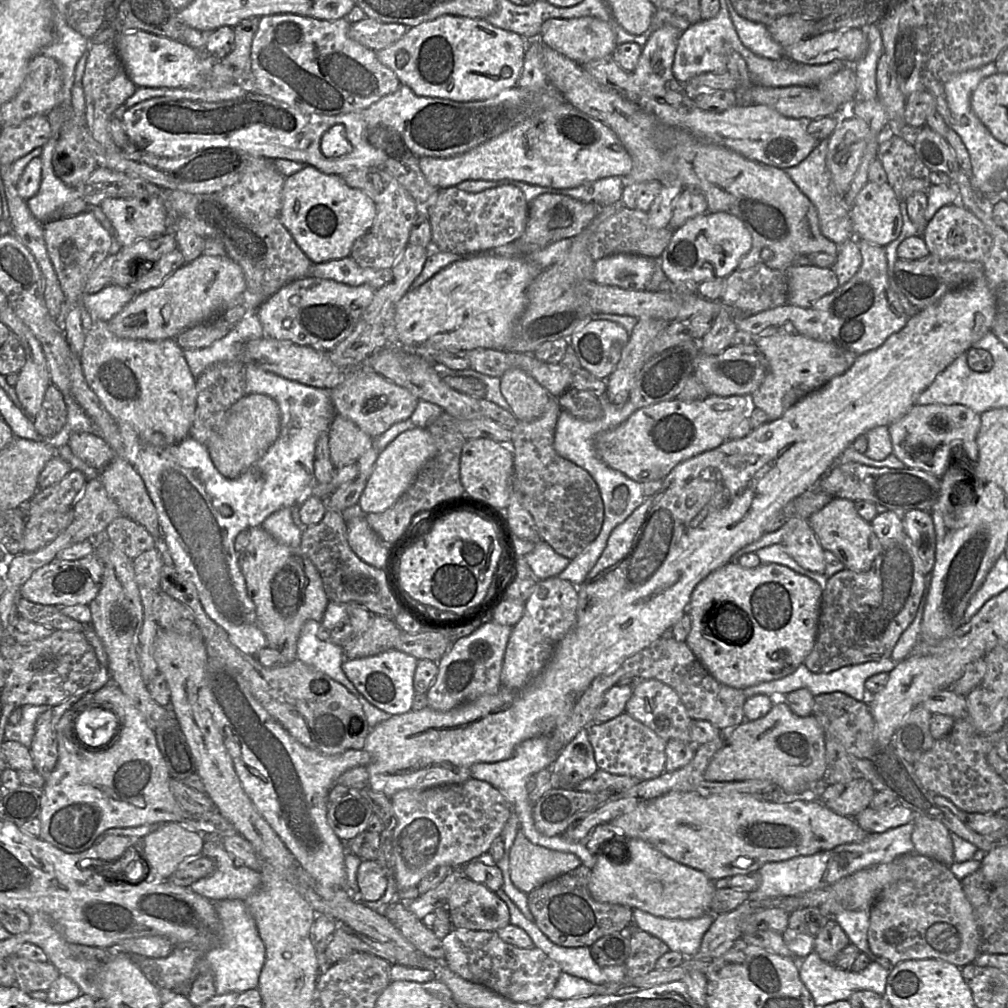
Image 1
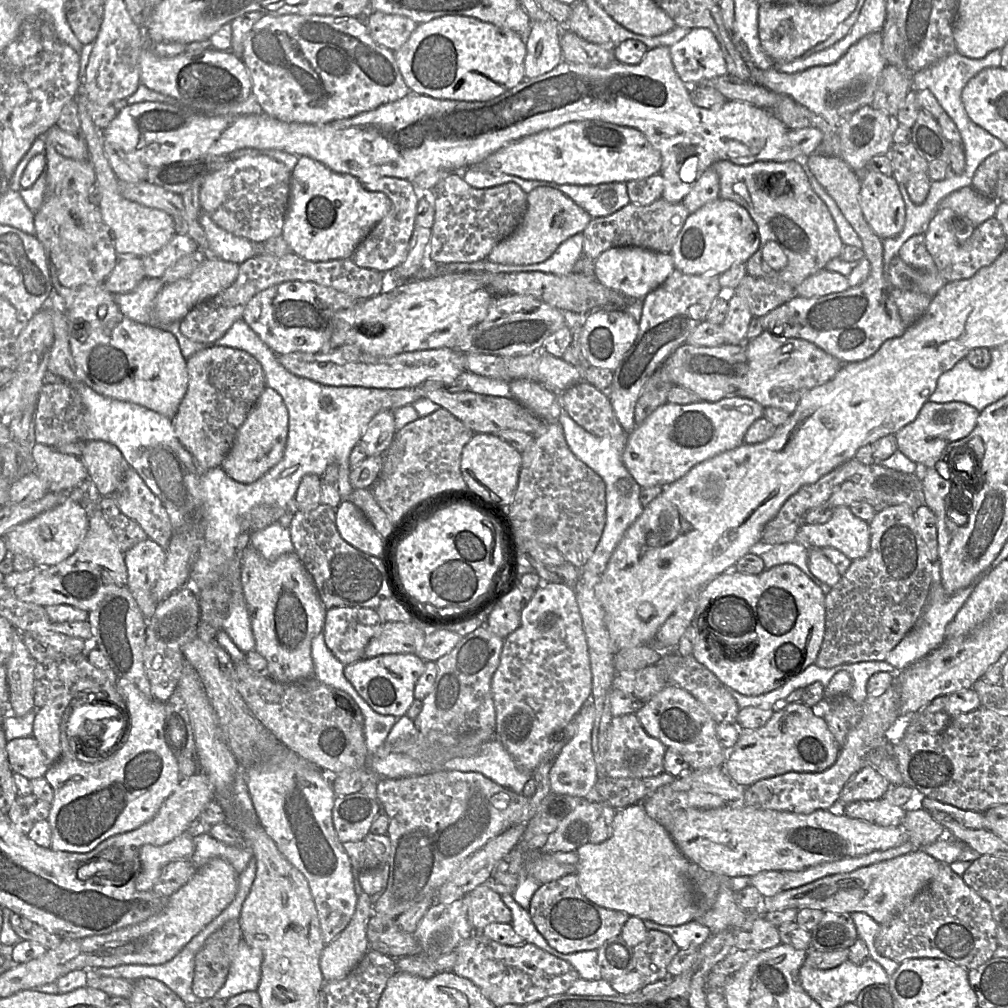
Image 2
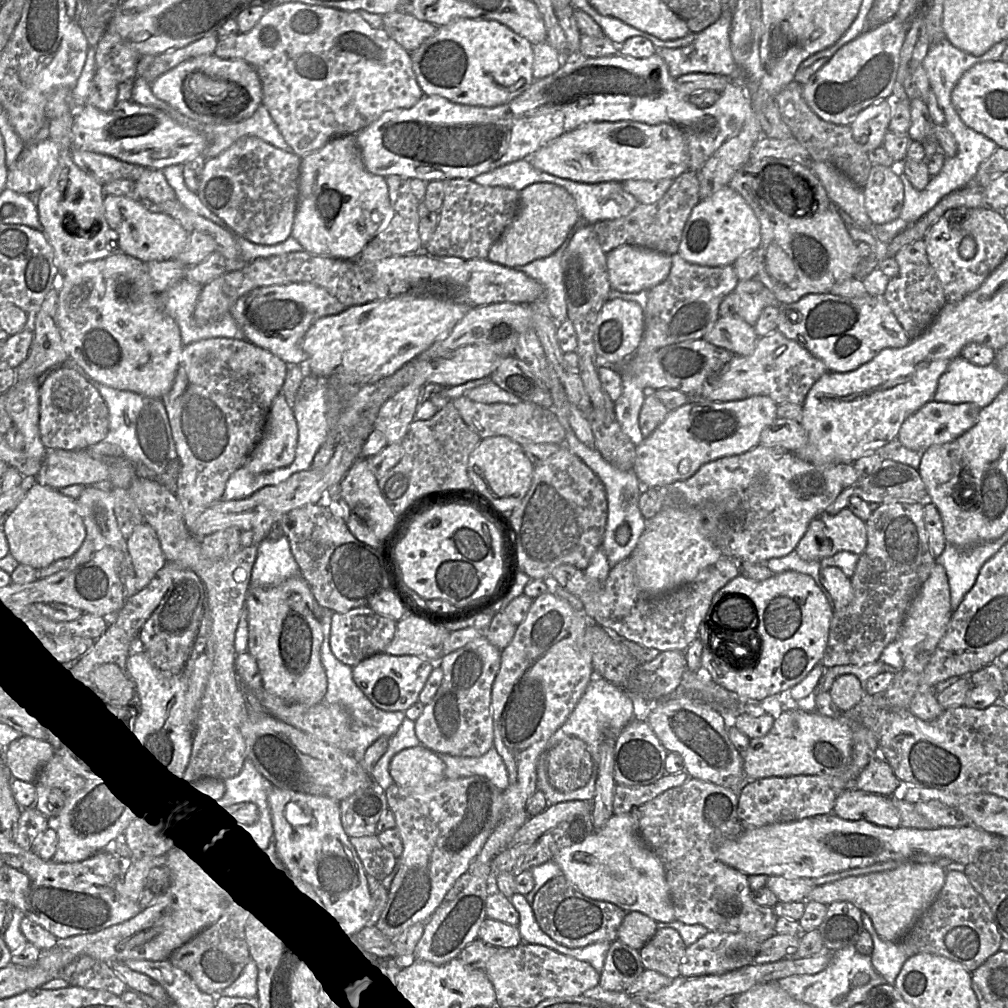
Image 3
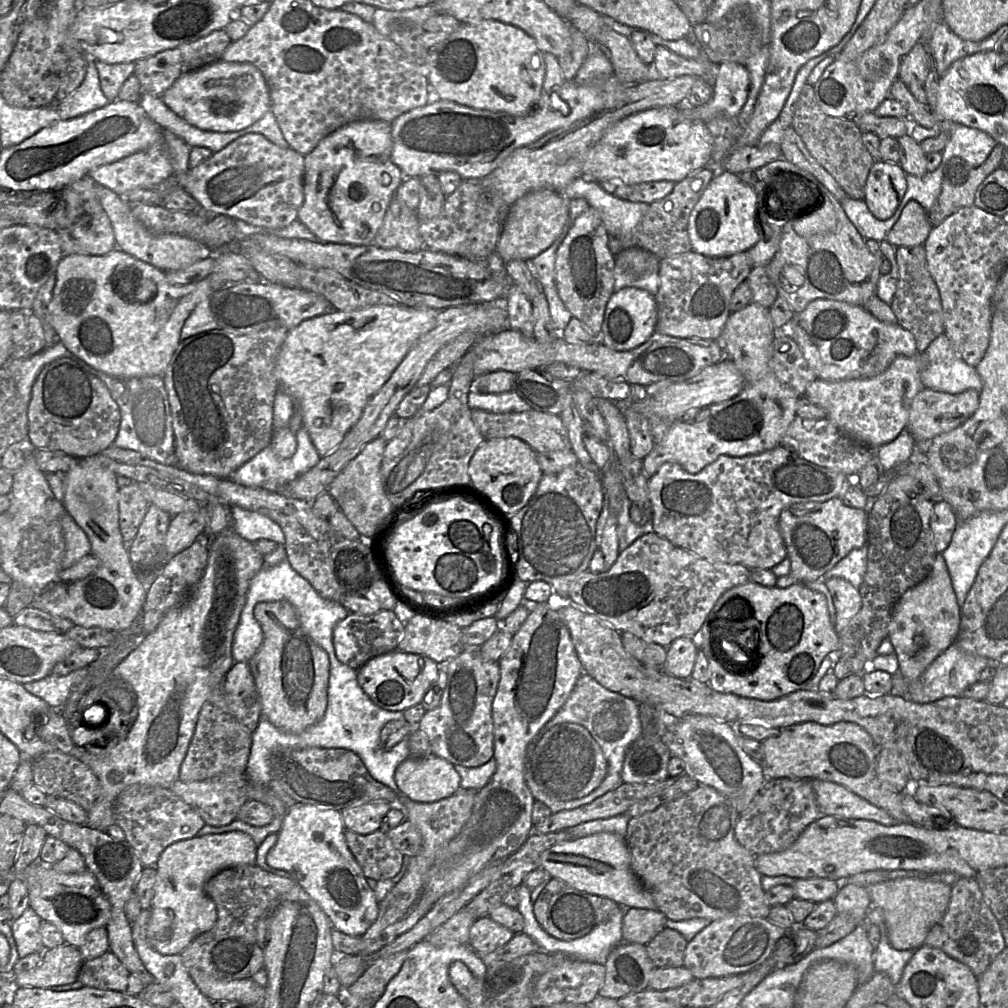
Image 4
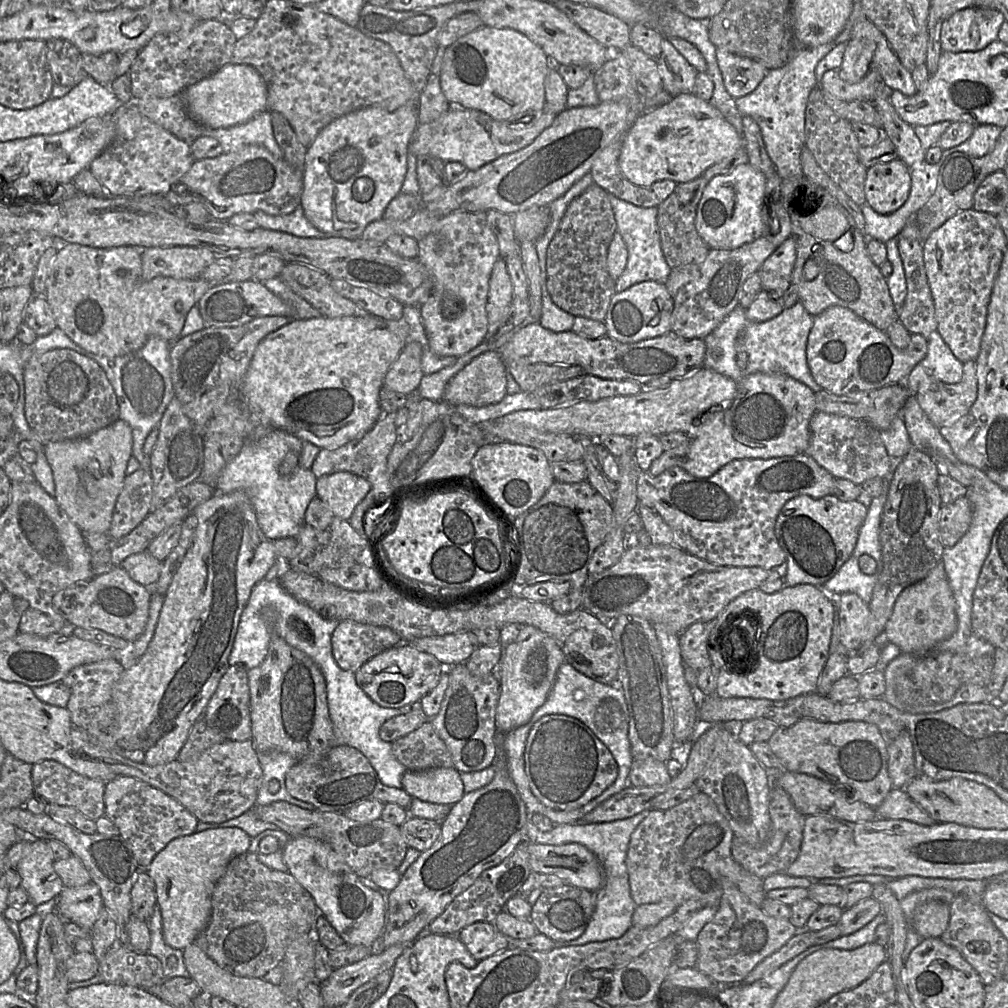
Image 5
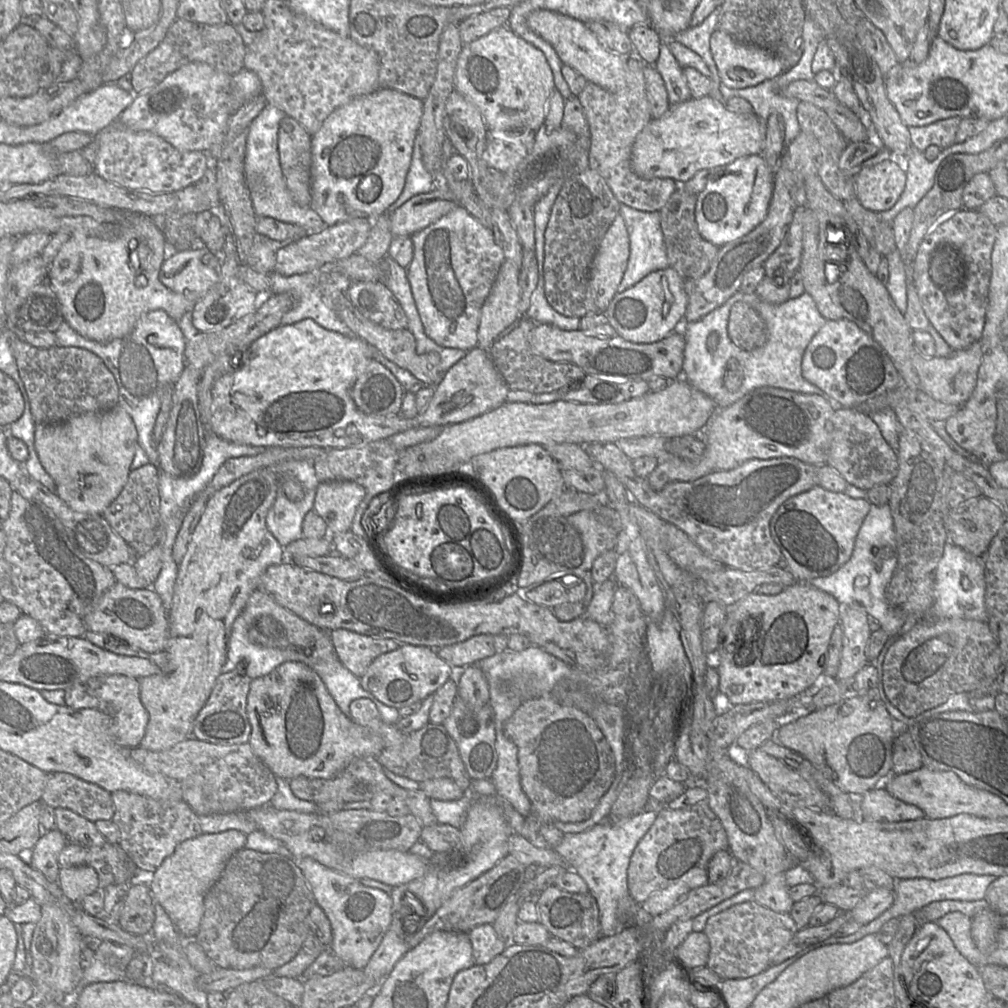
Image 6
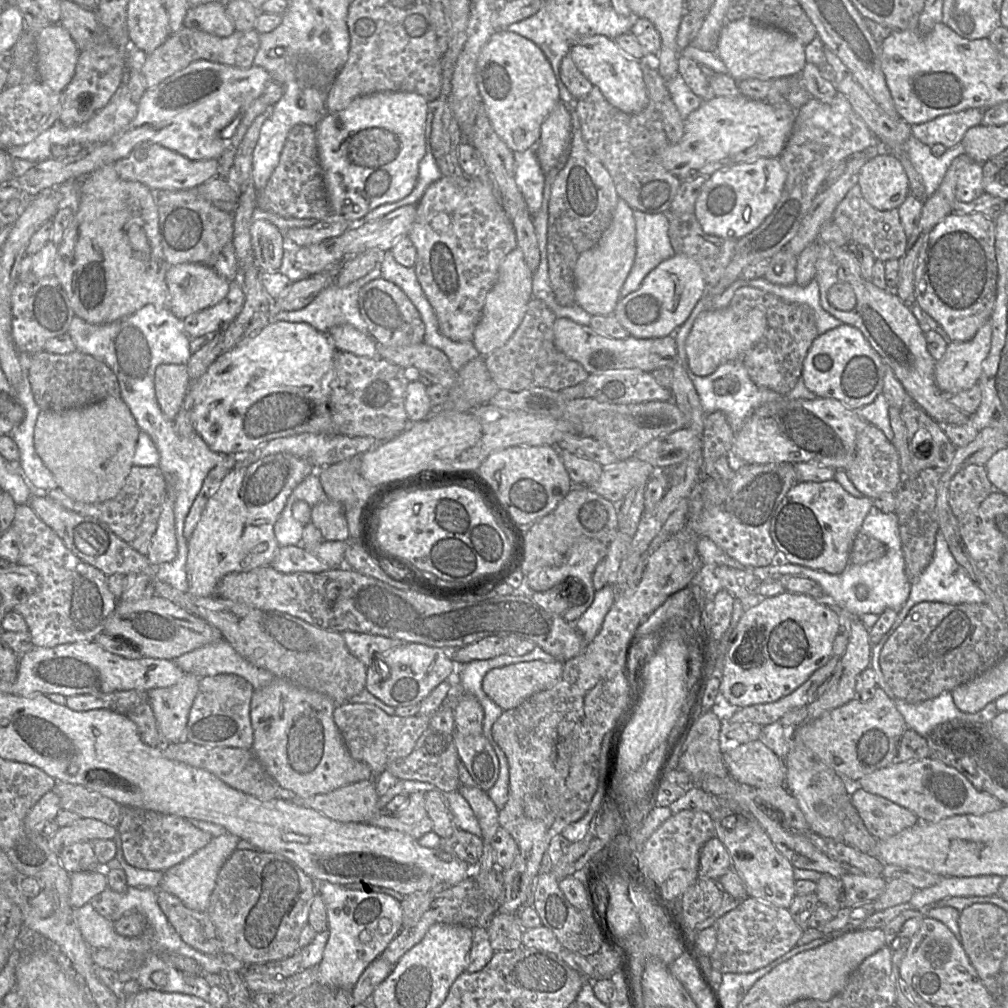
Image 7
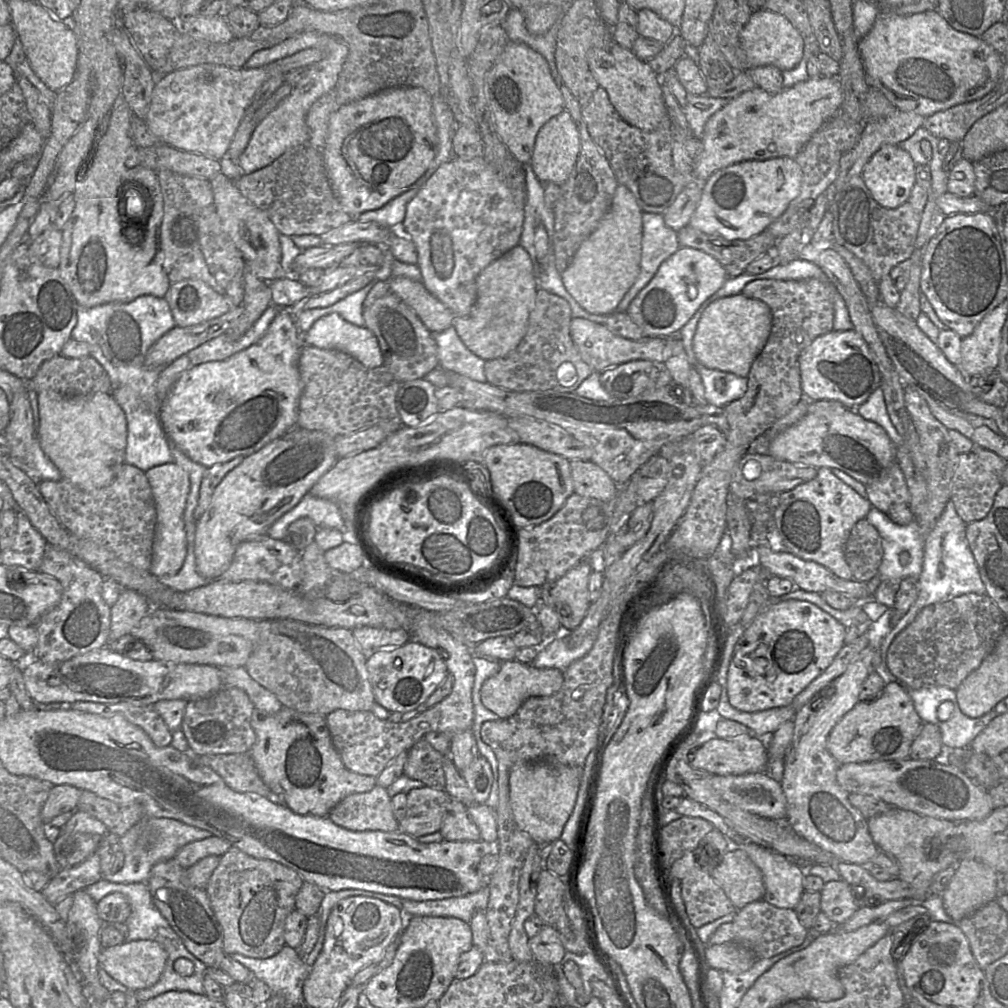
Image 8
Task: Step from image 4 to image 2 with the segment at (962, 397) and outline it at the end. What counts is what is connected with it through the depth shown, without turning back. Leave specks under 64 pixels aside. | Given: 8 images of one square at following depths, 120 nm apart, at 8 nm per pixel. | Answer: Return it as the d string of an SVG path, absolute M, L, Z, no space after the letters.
M927 401L917 418L900 429L895 437L898 450L920 467L935 467L946 447L967 437L976 427L980 412L964 402Z

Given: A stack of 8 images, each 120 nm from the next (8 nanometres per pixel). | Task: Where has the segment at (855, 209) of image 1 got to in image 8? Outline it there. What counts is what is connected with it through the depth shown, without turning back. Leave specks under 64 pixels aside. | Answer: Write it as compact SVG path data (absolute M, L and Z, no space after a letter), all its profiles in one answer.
M887 144L871 157L861 176L878 204L895 209L908 201L916 183L916 168L906 150Z

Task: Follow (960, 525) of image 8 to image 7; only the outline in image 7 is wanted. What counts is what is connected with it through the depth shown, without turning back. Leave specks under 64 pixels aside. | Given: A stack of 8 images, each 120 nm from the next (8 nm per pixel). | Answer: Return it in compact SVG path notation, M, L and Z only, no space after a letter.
M939 530L936 534L935 550L932 561L923 573L912 582L911 592L903 608L899 611L897 618L889 631L883 635L881 640L872 646L871 667L877 673L883 673L880 667L880 654L890 636L903 623L910 610L921 602L940 602L946 604L965 604L985 602L984 592L974 583L967 571L957 563L951 553L943 533Z

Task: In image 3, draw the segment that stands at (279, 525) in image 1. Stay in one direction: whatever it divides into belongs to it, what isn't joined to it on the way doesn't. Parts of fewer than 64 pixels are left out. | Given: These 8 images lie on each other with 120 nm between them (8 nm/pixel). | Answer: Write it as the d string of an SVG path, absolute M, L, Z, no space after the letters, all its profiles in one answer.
M285 535L276 540L263 539L257 545L257 555L251 571L251 586L276 586L300 575Z

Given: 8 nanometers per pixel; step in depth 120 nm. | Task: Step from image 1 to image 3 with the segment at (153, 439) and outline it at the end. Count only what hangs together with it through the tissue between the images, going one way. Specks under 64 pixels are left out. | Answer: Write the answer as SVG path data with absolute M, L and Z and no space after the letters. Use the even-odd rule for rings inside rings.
M118 250L106 258L76 265L59 276L57 295L56 318L64 349L86 375L100 384L147 397L163 398L170 391L183 345L179 326L162 309L146 263ZM129 278L137 295L120 300Z

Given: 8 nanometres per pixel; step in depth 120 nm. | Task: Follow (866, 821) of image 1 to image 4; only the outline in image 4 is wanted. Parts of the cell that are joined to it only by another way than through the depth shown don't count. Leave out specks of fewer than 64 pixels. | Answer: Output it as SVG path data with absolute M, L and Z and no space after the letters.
M812 779L810 783L817 806L823 815L873 820L885 826L895 823L885 810L871 804L840 784L818 779Z

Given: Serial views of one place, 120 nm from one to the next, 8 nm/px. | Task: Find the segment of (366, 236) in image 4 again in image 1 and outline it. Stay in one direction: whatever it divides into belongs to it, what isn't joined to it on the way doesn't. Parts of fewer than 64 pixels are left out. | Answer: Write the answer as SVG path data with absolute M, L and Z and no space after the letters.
M306 165L286 177L280 220L313 263L350 256L354 242L370 229L375 218L374 201L361 190L348 186L340 175L327 174Z

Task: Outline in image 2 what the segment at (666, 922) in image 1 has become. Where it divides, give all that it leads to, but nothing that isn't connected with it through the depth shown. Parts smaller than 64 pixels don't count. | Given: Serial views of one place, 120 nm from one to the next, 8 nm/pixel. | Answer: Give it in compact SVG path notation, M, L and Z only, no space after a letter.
M643 920L648 931L657 930L668 934L681 950L700 947L712 934L708 927L697 921L680 926L665 926L650 920Z

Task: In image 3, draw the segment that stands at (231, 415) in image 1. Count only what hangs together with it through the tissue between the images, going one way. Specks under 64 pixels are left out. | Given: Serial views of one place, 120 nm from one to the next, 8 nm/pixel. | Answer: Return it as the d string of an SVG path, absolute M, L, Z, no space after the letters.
M278 394L269 410L261 440L247 457L244 467L252 474L262 474L290 465L296 453L298 427L292 407L283 394Z

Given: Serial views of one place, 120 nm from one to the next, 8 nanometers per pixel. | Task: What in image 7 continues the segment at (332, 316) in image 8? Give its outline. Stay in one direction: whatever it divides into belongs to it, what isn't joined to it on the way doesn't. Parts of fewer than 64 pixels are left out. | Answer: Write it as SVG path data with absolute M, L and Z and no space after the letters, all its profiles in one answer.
M352 325L332 327L327 334L336 350L372 359L379 357L376 341L369 334L360 332Z

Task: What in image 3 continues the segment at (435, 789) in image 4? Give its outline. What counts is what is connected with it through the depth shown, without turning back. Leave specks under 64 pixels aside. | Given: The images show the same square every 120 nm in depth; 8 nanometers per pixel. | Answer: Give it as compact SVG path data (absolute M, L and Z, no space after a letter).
M423 746L398 752L390 761L389 772L399 787L424 792L445 777L439 755Z

